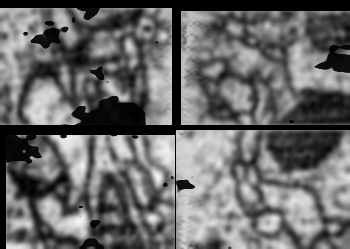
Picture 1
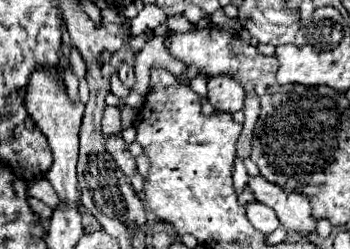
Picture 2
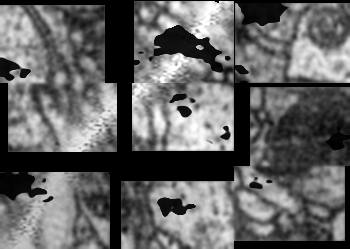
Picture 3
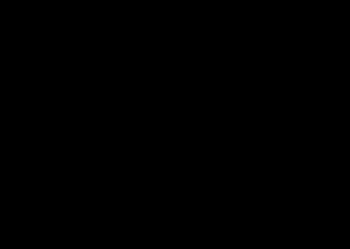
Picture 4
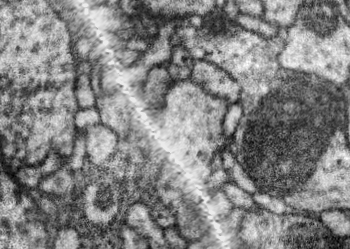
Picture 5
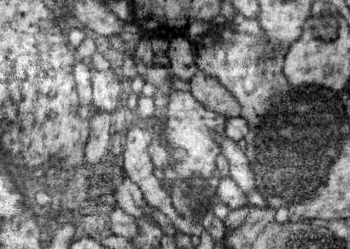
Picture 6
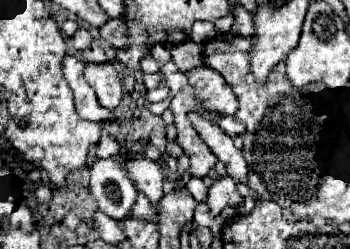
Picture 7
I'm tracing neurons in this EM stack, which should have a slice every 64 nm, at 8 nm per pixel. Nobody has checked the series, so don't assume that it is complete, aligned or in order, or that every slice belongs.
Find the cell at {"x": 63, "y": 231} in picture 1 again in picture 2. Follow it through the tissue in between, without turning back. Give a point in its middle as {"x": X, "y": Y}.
{"x": 40, "y": 189}

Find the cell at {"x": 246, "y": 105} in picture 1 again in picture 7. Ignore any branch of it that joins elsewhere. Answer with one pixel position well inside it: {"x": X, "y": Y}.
{"x": 210, "y": 89}

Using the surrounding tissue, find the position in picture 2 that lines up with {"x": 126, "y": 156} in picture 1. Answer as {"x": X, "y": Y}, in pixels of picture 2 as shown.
{"x": 114, "y": 141}

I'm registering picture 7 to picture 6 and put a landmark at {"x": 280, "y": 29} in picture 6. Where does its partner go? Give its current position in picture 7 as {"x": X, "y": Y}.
{"x": 280, "y": 31}

